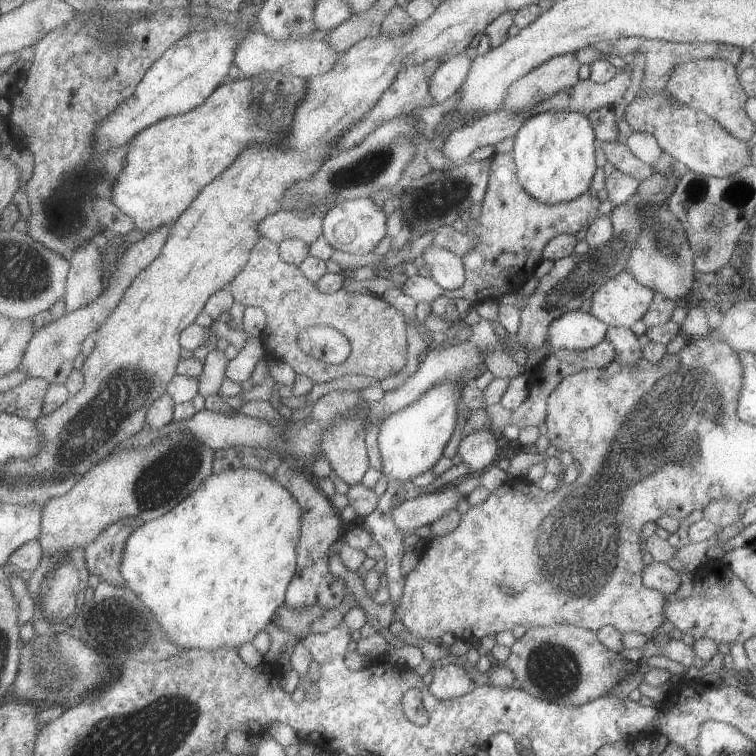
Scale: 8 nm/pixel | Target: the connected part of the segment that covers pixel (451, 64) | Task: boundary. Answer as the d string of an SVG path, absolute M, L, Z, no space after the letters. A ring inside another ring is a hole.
M460 55L445 58L443 64L437 69L437 72L430 80L430 93L433 97L434 104L443 104L461 88L465 82L471 67L473 66L471 58Z

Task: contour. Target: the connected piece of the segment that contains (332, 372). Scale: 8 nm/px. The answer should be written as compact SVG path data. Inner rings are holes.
M263 237L256 244L247 266L228 289L237 303L267 311L268 325L262 339L268 355L287 362L297 374L304 374L313 383L343 382L343 376L347 376L347 381L378 382L408 366L408 322L403 312L374 294L349 292L345 288L332 294L321 292L300 266L292 265L280 255L280 246L268 238ZM315 325L336 328L351 341L352 353L343 366L325 364L299 348L299 331Z

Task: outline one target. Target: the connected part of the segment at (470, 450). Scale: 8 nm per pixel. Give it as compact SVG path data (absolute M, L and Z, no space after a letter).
M480 429L463 437L457 451L462 462L471 466L472 472L483 473L495 460L495 454L499 450L498 436L499 432L496 430Z

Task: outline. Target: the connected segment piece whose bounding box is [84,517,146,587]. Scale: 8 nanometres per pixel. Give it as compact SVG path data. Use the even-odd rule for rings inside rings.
M127 517L107 527L97 540L84 548L85 560L91 575L97 575L103 581L127 587L121 567L128 540L133 533L146 522L142 518Z

